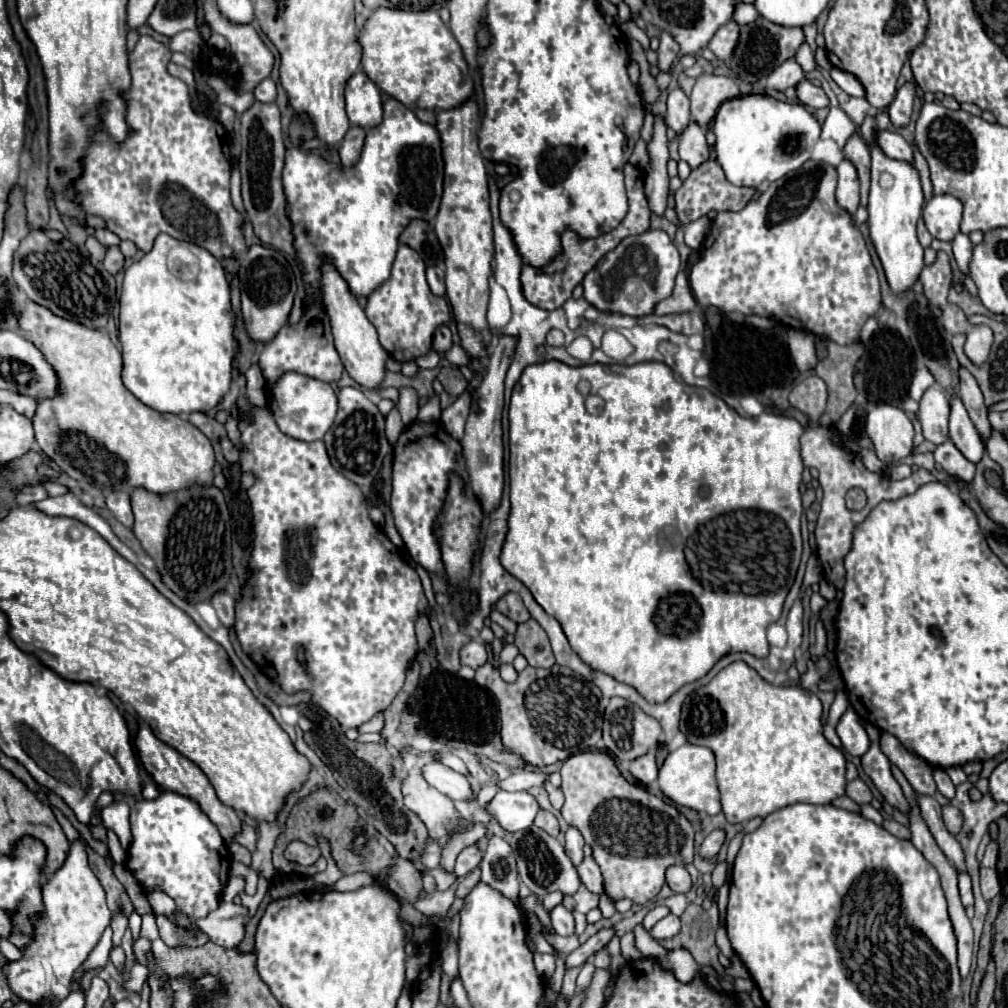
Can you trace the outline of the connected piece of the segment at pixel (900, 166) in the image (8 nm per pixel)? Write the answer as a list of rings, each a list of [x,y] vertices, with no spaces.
[[[870,140],[872,154],[872,186],[868,202],[868,224],[870,238],[878,252],[878,258],[884,266],[888,284],[894,292],[904,292],[912,288],[918,280],[920,270],[924,268],[924,248],[916,238],[916,222],[922,212],[924,194],[920,184],[920,174],[914,164],[904,164],[902,160],[890,160]]]

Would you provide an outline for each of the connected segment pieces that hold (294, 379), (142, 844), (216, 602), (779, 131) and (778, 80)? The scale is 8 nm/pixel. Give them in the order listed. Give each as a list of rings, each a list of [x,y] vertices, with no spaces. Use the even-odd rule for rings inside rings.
[[[284,372],[268,390],[268,408],[272,414],[276,414],[274,420],[284,434],[302,442],[314,442],[322,440],[330,430],[330,424],[334,422],[338,410],[338,402],[336,392],[328,382],[314,380],[298,372]]]
[[[162,792],[156,800],[138,800],[130,806],[130,824],[132,824],[132,844],[128,848],[128,868],[142,884],[144,890],[158,886],[168,896],[176,900],[176,910],[190,916],[202,918],[210,910],[218,908],[222,888],[228,880],[230,870],[230,850],[216,826],[208,820],[208,816],[186,796],[174,792]]]
[[[220,592],[220,594],[214,594],[212,598],[212,606],[214,610],[218,612],[218,618],[220,622],[226,626],[226,628],[234,628],[234,622],[236,622],[236,612],[234,612],[234,598],[226,592]]]
[[[746,94],[726,100],[718,108],[712,130],[716,134],[716,160],[722,166],[728,182],[734,186],[758,188],[764,182],[774,182],[788,172],[798,170],[804,164],[798,160],[810,158],[822,126],[802,104],[782,102],[770,94]],[[792,136],[798,136],[794,148],[788,146]]]
[[[796,58],[786,60],[786,64],[780,64],[774,72],[770,72],[766,86],[774,90],[786,90],[788,86],[796,86],[798,80],[804,78],[804,70],[796,62]]]

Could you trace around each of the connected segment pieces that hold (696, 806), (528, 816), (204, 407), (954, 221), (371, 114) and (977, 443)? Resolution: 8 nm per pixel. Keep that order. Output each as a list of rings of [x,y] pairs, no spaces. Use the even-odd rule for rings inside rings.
[[[684,744],[682,748],[668,754],[666,762],[660,768],[658,784],[660,784],[660,790],[676,804],[692,808],[696,812],[718,814],[720,812],[720,794],[716,788],[714,772],[716,772],[716,762],[714,762],[714,752],[710,748],[696,746],[696,744]]]
[[[500,790],[494,800],[486,806],[496,816],[500,826],[508,832],[518,832],[532,826],[540,806],[530,792],[504,792]]]
[[[160,234],[154,248],[124,272],[120,294],[120,342],[124,370],[124,386],[146,406],[162,414],[208,412],[220,404],[232,382],[234,358],[234,316],[230,310],[230,288],[222,264],[204,248],[180,242],[168,234]],[[174,246],[190,250],[198,258],[198,274],[192,278],[176,276],[168,268],[168,252]]]
[[[932,196],[932,200],[924,206],[922,218],[932,238],[952,240],[960,230],[962,204],[954,196]]]
[[[358,70],[346,84],[346,112],[354,126],[374,128],[382,122],[382,96],[378,86]]]
[[[958,394],[950,396],[950,440],[954,442],[954,446],[970,460],[970,462],[978,462],[984,454],[984,442],[978,434],[978,430],[974,428],[974,422],[970,420],[962,398]]]

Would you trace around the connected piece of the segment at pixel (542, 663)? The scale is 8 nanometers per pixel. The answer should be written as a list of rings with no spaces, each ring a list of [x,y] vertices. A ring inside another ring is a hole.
[[[536,620],[518,624],[514,644],[518,646],[520,654],[528,660],[530,666],[534,668],[552,668],[554,666],[554,654],[550,648],[550,640]]]

